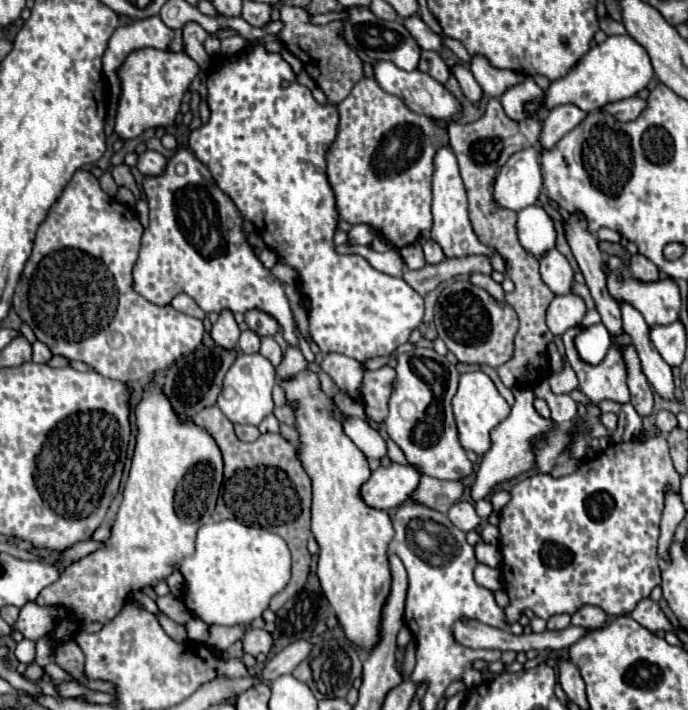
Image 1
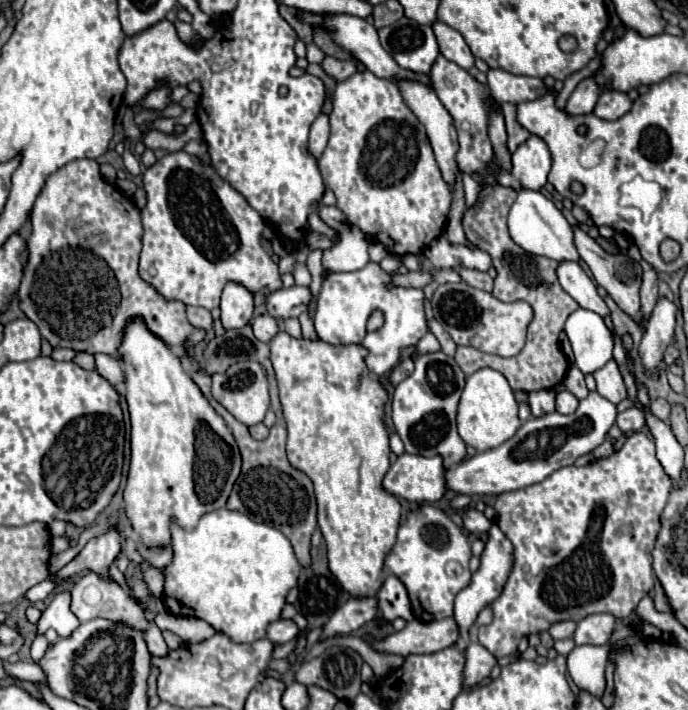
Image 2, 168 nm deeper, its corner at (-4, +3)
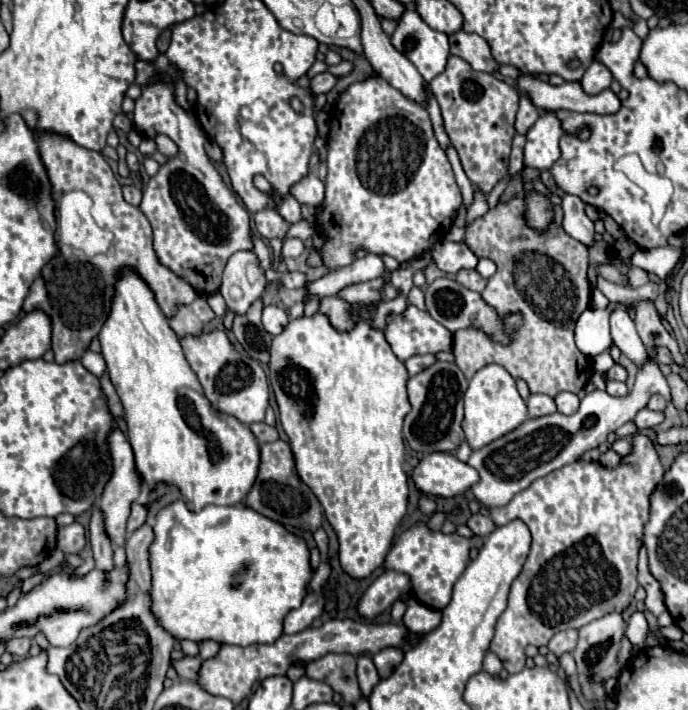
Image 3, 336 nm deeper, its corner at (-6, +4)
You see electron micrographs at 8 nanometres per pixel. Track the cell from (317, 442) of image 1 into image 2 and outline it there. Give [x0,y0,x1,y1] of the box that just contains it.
[270,333,400,597]

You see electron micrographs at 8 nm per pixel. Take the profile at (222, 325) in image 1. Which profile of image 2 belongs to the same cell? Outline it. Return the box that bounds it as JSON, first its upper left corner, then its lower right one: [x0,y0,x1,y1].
[220,283,254,329]

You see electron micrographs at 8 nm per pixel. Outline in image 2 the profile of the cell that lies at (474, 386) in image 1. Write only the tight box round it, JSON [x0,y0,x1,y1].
[458,367,520,453]

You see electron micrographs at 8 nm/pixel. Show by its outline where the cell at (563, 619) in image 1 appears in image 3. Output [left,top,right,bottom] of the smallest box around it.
[548,630,578,656]

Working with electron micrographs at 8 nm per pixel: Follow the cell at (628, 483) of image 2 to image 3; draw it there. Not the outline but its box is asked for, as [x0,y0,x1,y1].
[490,434,664,674]

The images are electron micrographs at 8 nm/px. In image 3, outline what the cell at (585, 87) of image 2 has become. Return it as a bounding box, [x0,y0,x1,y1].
[580,60,614,94]

